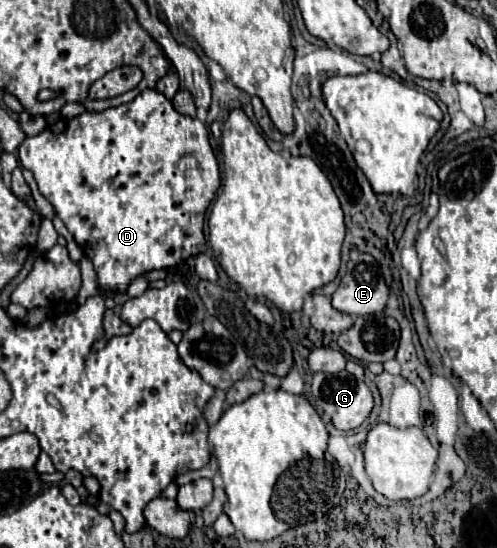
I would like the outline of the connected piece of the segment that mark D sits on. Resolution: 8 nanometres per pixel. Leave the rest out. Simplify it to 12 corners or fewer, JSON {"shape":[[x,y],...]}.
{"shape":[[155,89],[21,167],[103,293],[205,251],[209,131]]}

